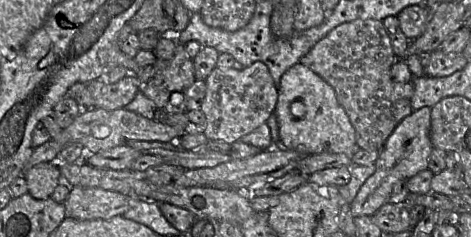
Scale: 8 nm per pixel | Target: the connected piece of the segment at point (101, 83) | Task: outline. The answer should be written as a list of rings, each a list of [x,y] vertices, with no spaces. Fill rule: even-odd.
[[[128,74],[116,83],[105,82],[105,76],[83,82],[87,83],[88,89],[94,97],[94,107],[107,110],[124,108],[133,100],[140,90],[138,78],[133,74]]]

